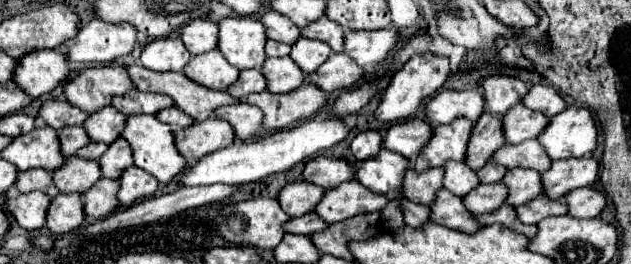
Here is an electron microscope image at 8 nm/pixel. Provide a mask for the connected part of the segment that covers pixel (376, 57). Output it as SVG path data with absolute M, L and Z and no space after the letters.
M393 27L381 31L345 31L345 53L363 69L383 63L393 53L399 35Z

